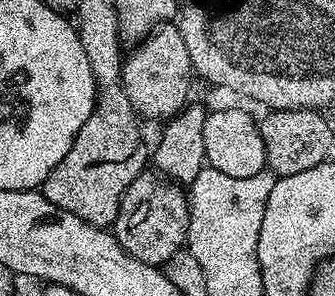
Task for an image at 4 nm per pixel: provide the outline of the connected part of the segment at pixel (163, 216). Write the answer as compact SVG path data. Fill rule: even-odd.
M152 171L140 173L122 195L114 226L118 244L134 259L162 267L185 246L189 229L189 205L185 190Z

